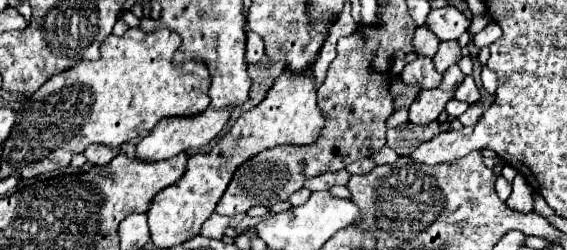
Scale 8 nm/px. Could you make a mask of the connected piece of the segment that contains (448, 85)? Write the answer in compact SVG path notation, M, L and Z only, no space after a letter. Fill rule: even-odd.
M458 65L448 67L440 87L424 89L418 93L416 101L410 105L410 121L414 125L428 125L436 121L438 115L444 111L444 105L454 99L454 91L464 81L464 77L466 75L460 71Z

